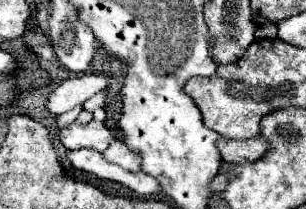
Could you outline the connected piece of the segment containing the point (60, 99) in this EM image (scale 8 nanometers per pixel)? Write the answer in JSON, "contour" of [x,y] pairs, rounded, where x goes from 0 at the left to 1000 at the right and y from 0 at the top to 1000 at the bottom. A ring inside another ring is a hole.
{"contour":[[[327,349],[216,378],[163,455],[157,531],[170,550],[203,550],[203,541],[242,522],[248,502],[268,502],[281,474],[314,455],[346,407],[353,407],[353,378],[346,378],[346,359],[327,359]]]}

